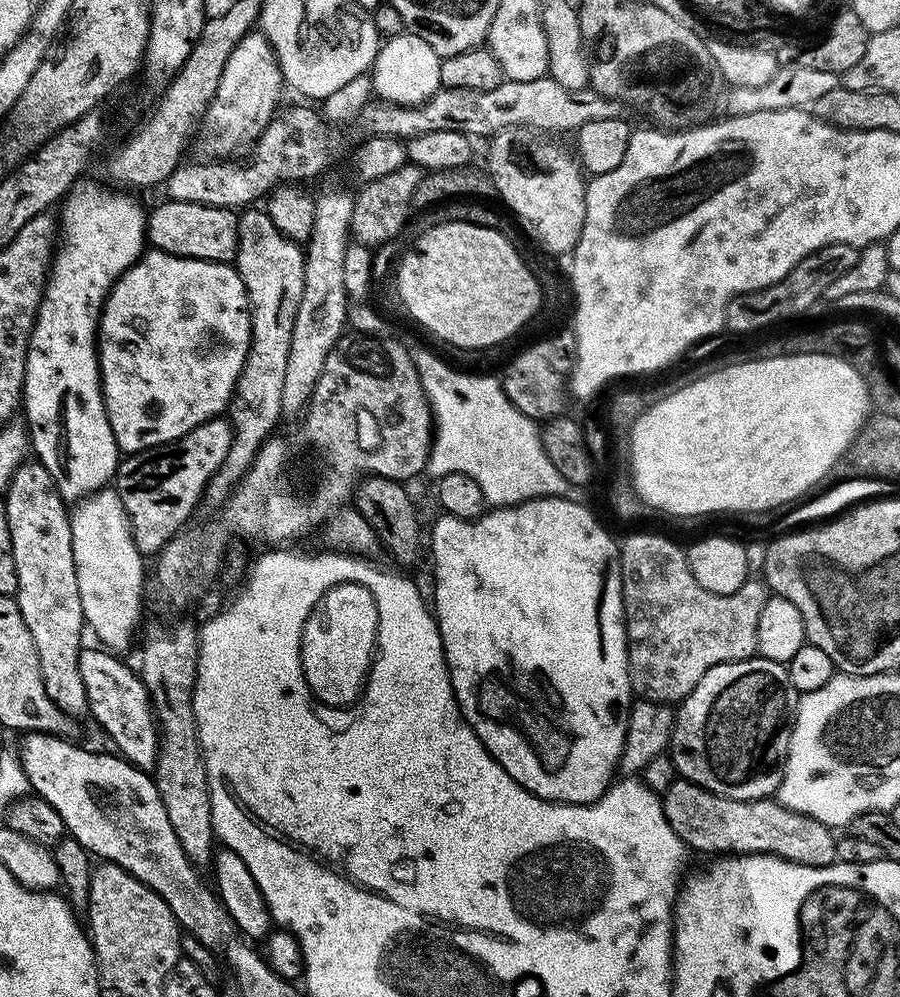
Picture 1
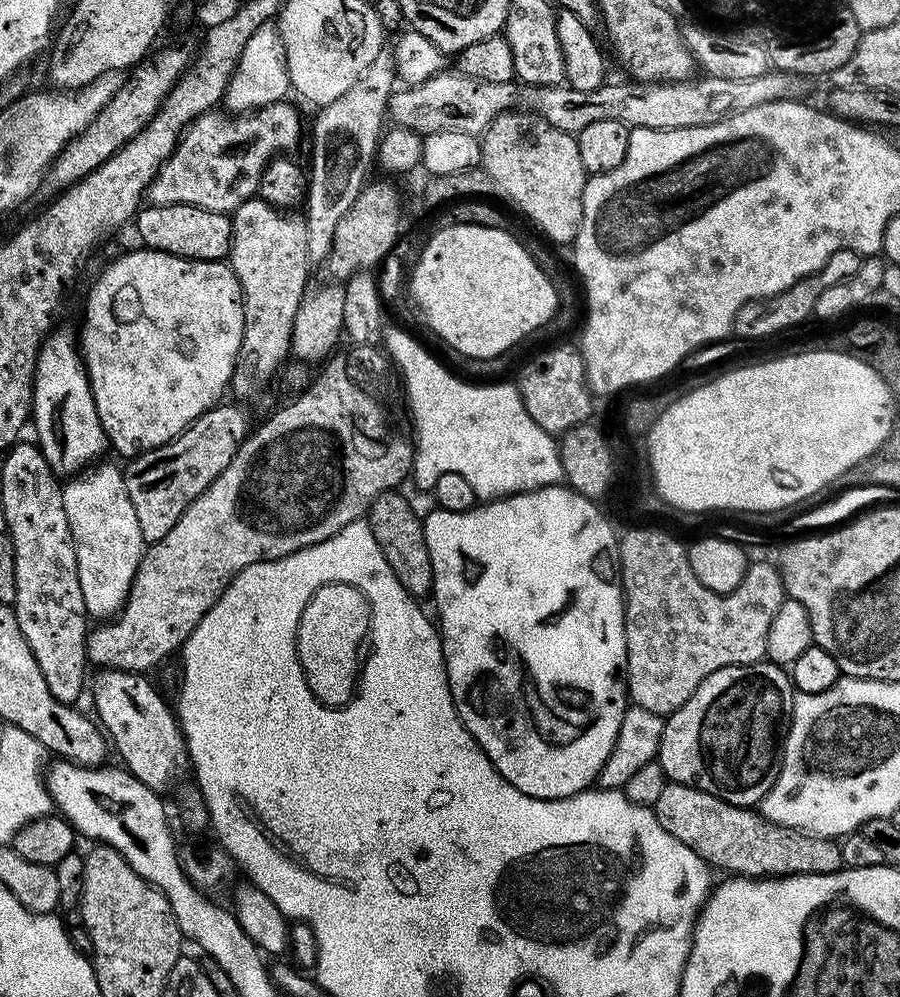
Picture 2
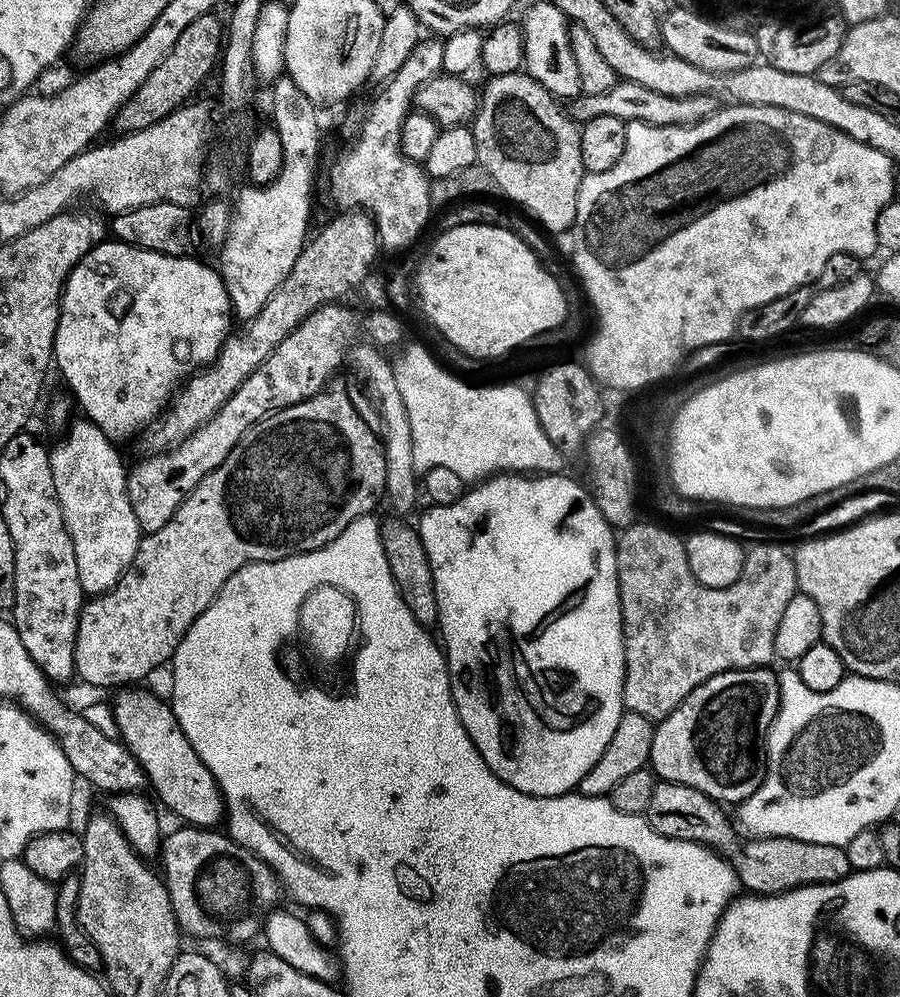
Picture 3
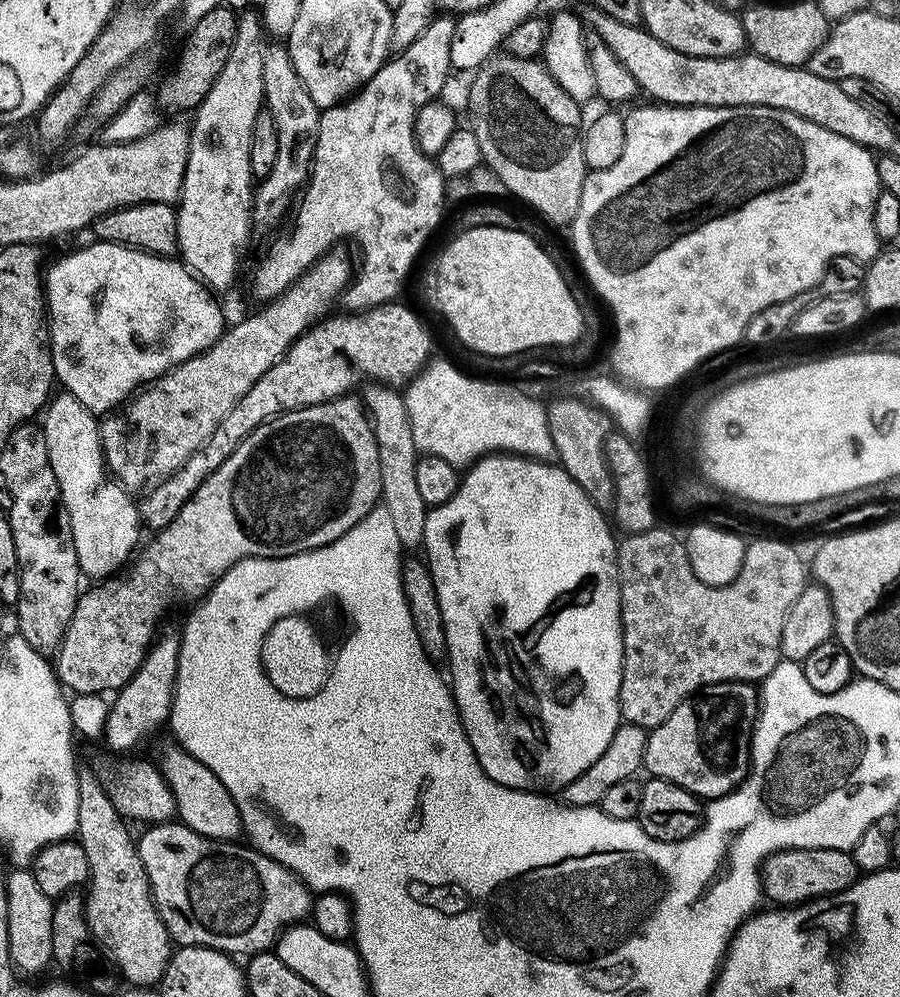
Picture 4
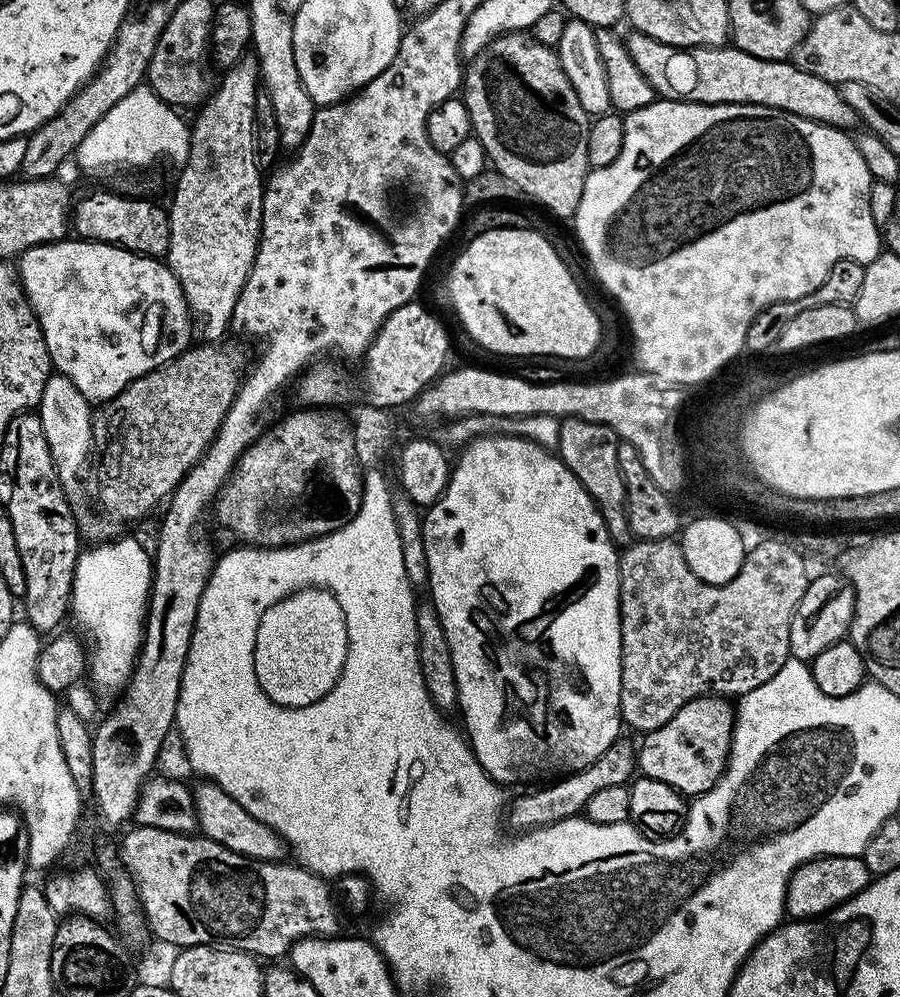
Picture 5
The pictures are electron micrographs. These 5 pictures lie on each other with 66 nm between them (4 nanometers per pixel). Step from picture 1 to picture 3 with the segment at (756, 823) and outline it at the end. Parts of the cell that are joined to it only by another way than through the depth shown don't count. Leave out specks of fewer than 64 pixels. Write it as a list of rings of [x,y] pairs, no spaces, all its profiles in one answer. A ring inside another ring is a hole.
[[[660,782],[654,790],[654,798],[650,798],[646,819],[658,834],[671,840],[689,840],[695,844],[707,844],[713,850],[725,850],[735,846],[738,832],[730,823],[729,813],[727,816],[723,811],[727,812],[717,801],[702,794],[702,790]],[[762,836],[749,839],[740,848],[734,859],[736,877],[749,893],[761,896],[776,896],[811,884],[829,884],[846,878],[854,871],[848,857],[849,849],[838,844],[802,842],[798,838]]]

